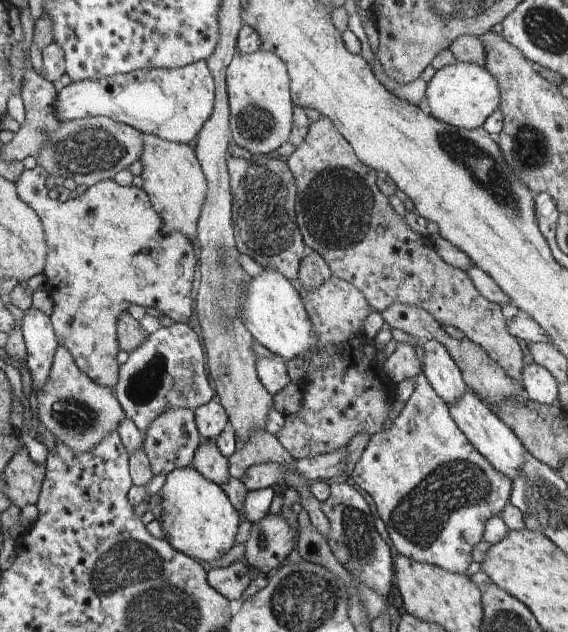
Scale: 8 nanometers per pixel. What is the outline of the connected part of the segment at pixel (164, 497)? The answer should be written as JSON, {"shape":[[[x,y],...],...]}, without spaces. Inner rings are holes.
{"shape":[[[178,468],[167,472],[160,500],[152,510],[163,536],[184,555],[207,563],[228,553],[238,535],[238,511],[226,492],[213,480],[206,479],[197,468]]]}

